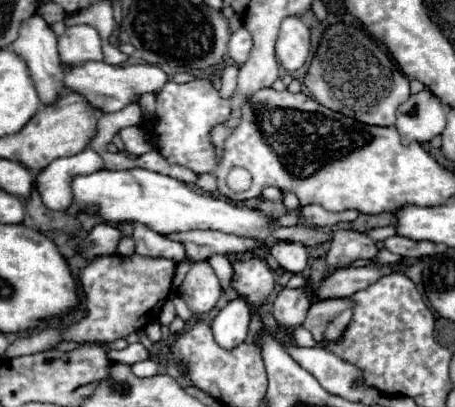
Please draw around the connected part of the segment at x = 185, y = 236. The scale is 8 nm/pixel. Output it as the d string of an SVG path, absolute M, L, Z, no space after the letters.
M185 231L185 233L169 233L165 237L183 243L187 259L191 261L205 261L215 253L237 255L257 249L257 243L253 239L227 235L221 231Z

